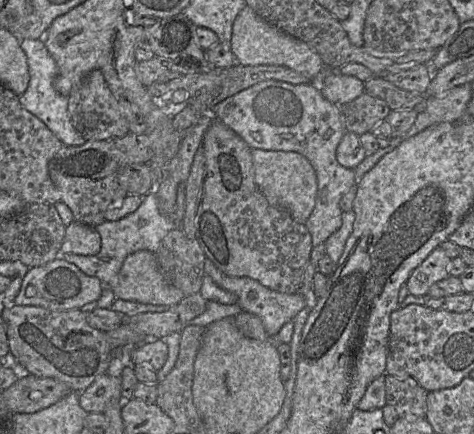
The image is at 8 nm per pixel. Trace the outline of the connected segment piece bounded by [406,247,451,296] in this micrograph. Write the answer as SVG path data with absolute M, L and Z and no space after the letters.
M440 247L435 248L417 266L406 281L408 291L415 296L426 296L429 288L437 281L448 277L451 259Z

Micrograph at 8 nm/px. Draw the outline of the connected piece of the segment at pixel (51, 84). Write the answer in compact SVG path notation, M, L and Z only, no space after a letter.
M22 39L20 46L25 52L29 68L29 85L19 96L21 105L39 118L65 146L80 146L86 140L74 128L69 112L68 97L61 95L55 88L59 69L56 61L49 53L43 39Z

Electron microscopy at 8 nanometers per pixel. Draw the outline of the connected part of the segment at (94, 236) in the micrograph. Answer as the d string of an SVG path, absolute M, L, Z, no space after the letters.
M79 221L66 226L61 255L74 253L85 256L97 255L101 249L101 237L95 227Z

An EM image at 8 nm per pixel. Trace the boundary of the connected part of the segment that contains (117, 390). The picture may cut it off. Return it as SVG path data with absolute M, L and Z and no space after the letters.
M104 373L80 393L79 404L88 413L103 413L111 399L121 397L121 376Z

